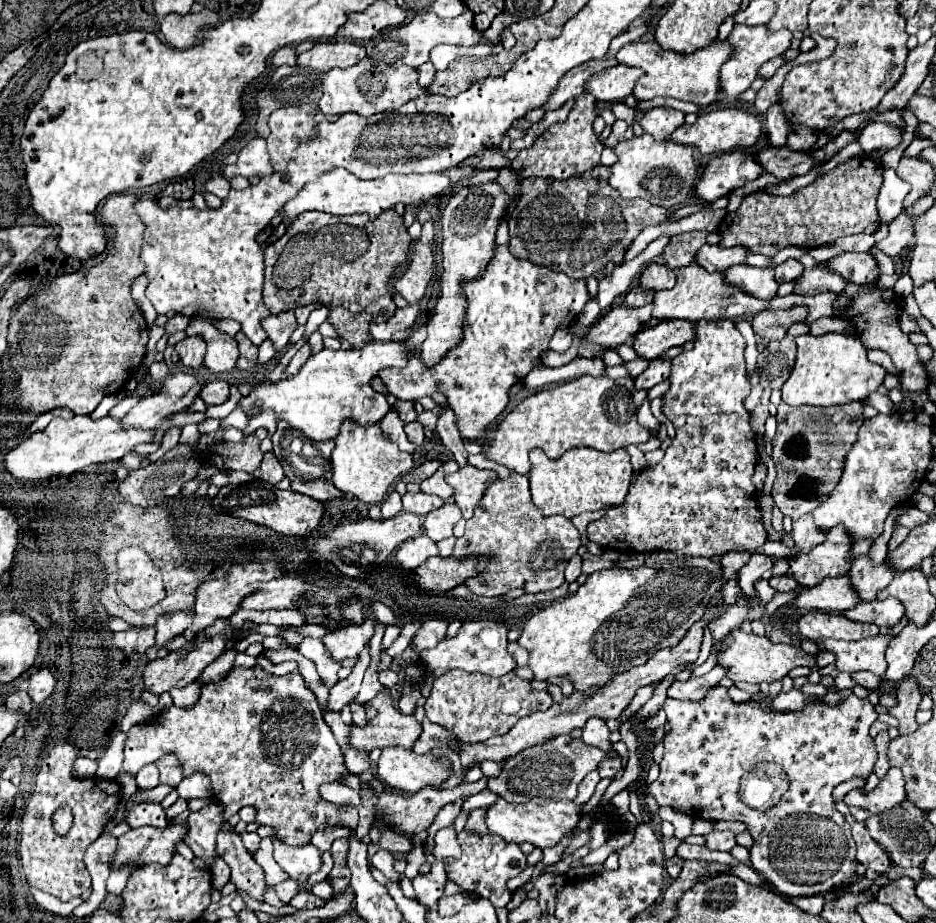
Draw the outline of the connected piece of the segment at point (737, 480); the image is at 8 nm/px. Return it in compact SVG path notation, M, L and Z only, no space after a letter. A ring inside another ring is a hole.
M733 320L707 322L707 340L695 340L693 350L675 356L669 390L663 394L661 410L675 424L677 434L665 450L665 458L641 470L639 478L631 484L629 494L621 506L613 506L603 518L587 526L591 542L603 548L621 552L657 552L671 550L679 556L721 556L741 546L743 550L759 548L767 540L761 524L761 512L755 496L751 474L757 466L755 434L749 426L749 412L743 400L751 392L745 376L745 338ZM707 370L707 378L693 378L697 372Z

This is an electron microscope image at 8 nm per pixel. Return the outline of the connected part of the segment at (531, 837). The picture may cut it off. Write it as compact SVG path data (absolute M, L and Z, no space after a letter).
M499 798L495 804L491 804L485 810L483 822L489 828L489 834L501 836L505 842L513 842L513 844L531 842L537 848L547 848L547 846L557 844L565 834L571 834L571 830L577 826L579 818L581 818L581 808L573 802L569 802L569 800L547 802L547 804L539 806L539 804L533 804L533 802L509 804L503 798Z

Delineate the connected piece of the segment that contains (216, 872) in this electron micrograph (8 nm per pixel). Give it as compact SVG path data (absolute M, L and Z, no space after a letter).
M216 857L210 869L212 884L221 892L222 888L230 881L231 870L221 857Z

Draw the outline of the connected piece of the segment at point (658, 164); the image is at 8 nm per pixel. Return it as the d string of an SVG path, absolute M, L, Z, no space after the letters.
M649 134L641 138L631 138L615 146L619 160L611 166L613 174L609 184L619 190L623 198L645 198L667 210L681 208L689 202L689 196L695 190L695 160L693 146L683 146L675 142L655 142Z

